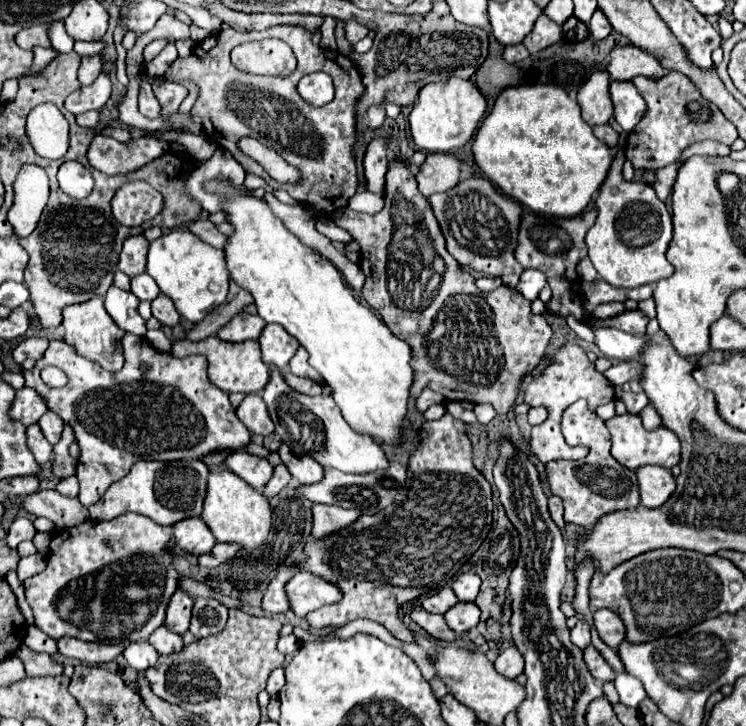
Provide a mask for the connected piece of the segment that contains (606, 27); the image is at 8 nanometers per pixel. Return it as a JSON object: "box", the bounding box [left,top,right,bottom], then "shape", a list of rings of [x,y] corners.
{"box":[589,10,611,40],"shape":[[[595,10],[595,14],[593,14],[593,18],[591,18],[591,22],[589,22],[589,32],[591,32],[591,36],[595,38],[595,40],[603,40],[603,38],[607,38],[609,34],[611,34],[611,24],[609,24],[609,20],[605,18],[605,14],[601,12],[601,10]]]}

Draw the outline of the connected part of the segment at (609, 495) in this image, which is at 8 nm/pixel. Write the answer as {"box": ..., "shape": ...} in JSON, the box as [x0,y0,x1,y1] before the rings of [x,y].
{"box":[547,400,639,528],"shape":[[[577,400],[563,412],[561,428],[565,440],[589,448],[589,454],[581,460],[553,460],[547,464],[547,482],[551,492],[561,496],[565,504],[565,522],[577,524],[581,528],[593,528],[607,512],[627,510],[639,506],[639,486],[635,472],[623,468],[609,452],[609,436],[605,422],[589,410],[587,402]]]}

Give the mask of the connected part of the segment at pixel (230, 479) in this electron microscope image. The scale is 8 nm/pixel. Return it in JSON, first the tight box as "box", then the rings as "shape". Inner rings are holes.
{"box":[201,468,271,552],"shape":[[[223,468],[221,472],[211,472],[201,518],[205,520],[217,542],[233,542],[249,552],[261,548],[267,542],[271,530],[271,506],[267,498],[261,492],[253,490],[249,484],[243,484],[237,476],[231,476],[227,468]]]}

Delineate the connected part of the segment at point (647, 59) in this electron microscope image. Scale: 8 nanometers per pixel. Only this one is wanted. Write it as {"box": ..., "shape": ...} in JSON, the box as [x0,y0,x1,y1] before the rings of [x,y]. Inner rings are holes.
{"box":[607,46,665,80],"shape":[[[617,46],[611,50],[611,62],[607,72],[613,80],[633,80],[635,76],[661,78],[665,74],[663,66],[649,52],[635,46]]]}

